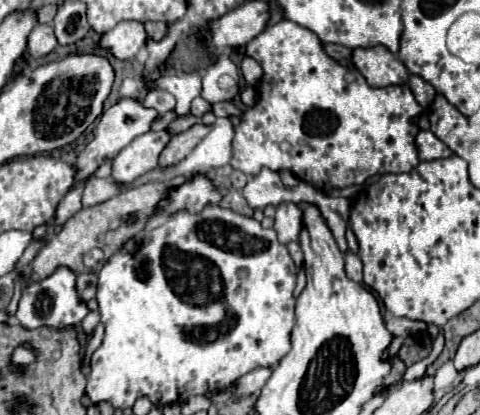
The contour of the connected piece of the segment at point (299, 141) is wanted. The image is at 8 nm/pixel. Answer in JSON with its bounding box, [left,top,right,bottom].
[231,18,421,194]

